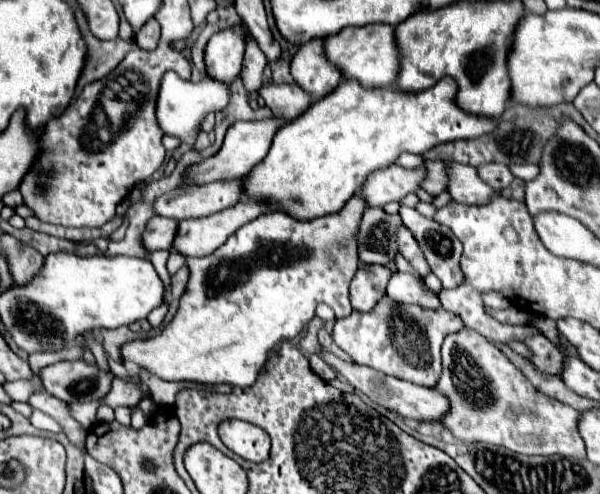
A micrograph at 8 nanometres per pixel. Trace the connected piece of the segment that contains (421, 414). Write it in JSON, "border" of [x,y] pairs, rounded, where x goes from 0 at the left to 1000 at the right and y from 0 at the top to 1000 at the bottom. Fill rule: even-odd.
{"border":[[[538,709],[535,725],[548,741],[555,741],[585,781],[592,781],[592,789],[605,794],[625,818],[632,818],[632,822],[638,822],[638,826],[665,838],[668,846],[702,850],[702,854],[712,854],[712,858],[735,858],[738,842],[748,834],[748,810],[745,810],[745,802],[738,802],[725,785],[705,785],[705,781],[695,781],[688,773],[675,773],[675,769],[662,769],[655,761],[628,757],[628,749],[615,749],[612,741],[595,741],[592,733],[572,733],[572,729],[565,729],[562,721],[555,721],[545,709]]]}

